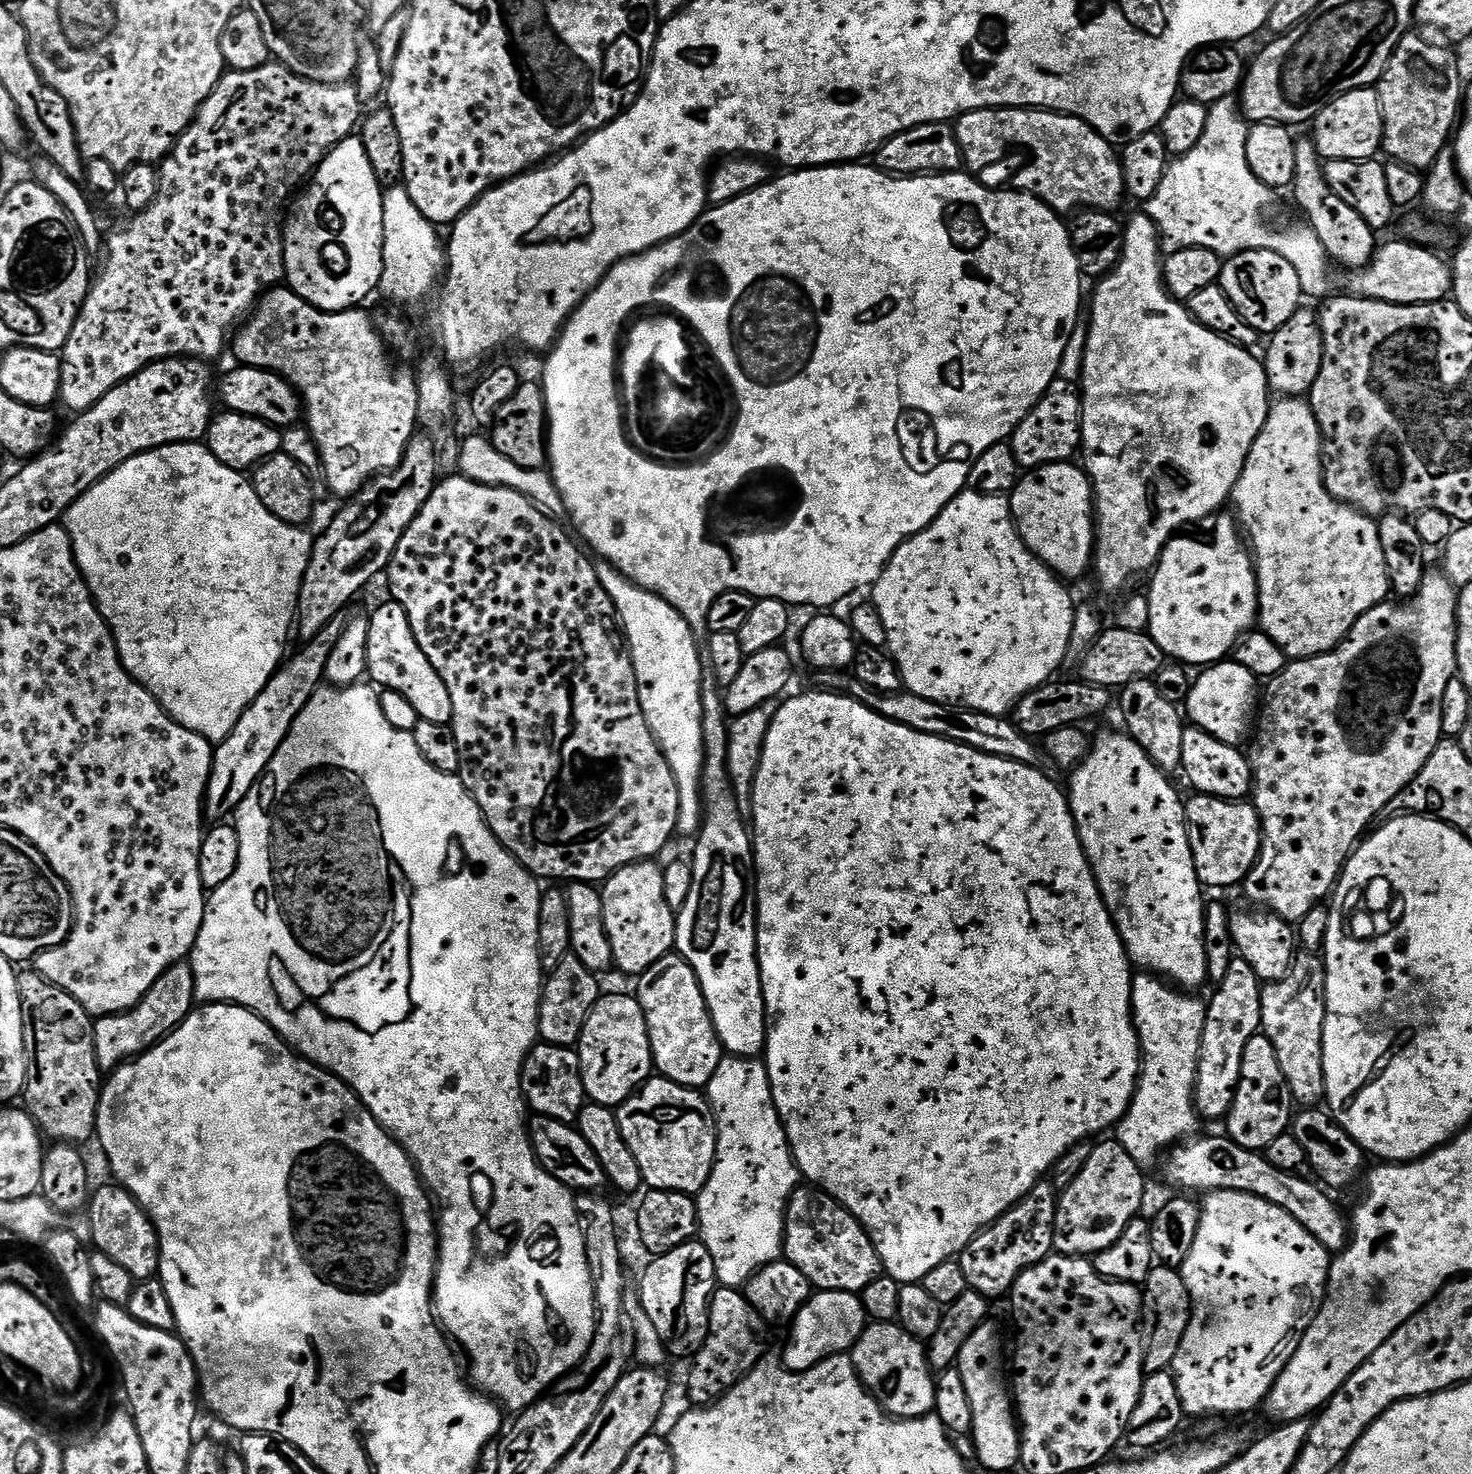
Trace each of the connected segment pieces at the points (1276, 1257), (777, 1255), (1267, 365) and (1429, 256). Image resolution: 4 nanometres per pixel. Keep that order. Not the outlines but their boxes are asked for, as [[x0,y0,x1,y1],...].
[[1171,1190,1330,1417],[695,1055,802,1290],[1262,306,1322,398],[1347,238,1452,304]]

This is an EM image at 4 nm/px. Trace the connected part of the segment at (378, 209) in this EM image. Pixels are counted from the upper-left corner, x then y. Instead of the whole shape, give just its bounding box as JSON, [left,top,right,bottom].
[284,135,385,312]

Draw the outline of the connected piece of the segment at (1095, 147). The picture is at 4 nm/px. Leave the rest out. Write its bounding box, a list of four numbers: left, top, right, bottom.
[954,108,1126,214]

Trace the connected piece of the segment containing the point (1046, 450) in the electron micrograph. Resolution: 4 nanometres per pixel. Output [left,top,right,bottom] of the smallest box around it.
[1010,380,1082,470]

